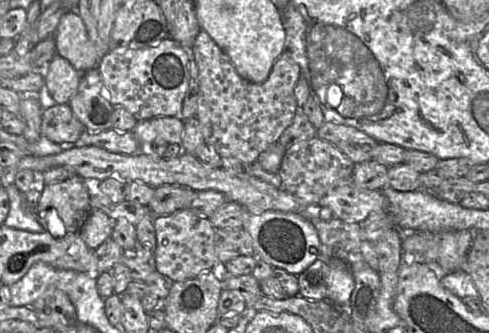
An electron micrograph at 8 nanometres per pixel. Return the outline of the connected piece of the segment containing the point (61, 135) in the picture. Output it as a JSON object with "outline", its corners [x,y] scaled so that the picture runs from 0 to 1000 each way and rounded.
{"outline":[[[141,309],[115,312],[90,327],[84,348],[84,396],[112,429],[151,429],[176,390],[155,354]]]}

